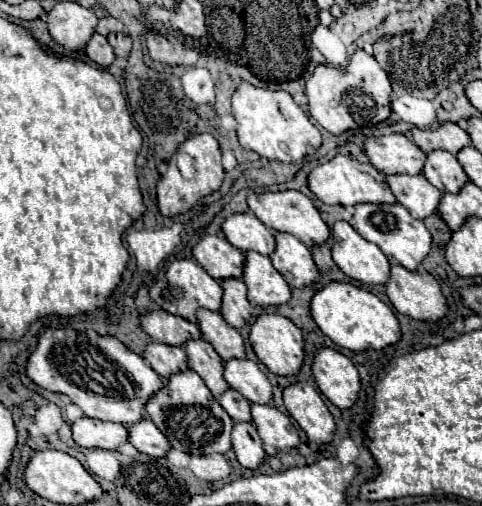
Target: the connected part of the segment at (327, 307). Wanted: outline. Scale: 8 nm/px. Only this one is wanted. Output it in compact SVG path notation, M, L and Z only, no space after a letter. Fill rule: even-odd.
M342 281L326 283L322 289L314 293L310 313L324 335L328 335L336 345L350 351L382 349L396 343L400 337L398 319L392 313L392 309L386 303L382 303L374 293L354 283L342 283Z

